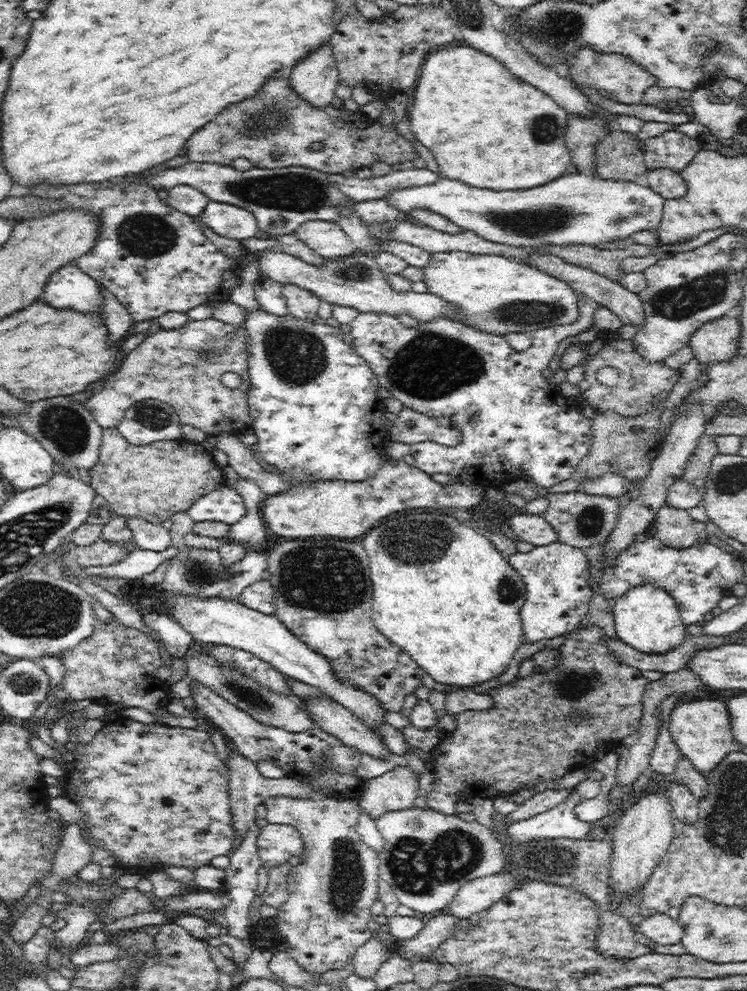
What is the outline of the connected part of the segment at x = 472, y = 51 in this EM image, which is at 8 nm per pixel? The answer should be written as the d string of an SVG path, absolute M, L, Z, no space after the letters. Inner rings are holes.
M452 44L442 50L432 52L426 58L417 84L414 86L413 91L410 92L410 105L412 110L407 114L411 123L411 132L419 142L434 154L434 158L436 158L436 162L439 165L440 176L458 180L473 188L494 190L495 192L521 191L522 189L534 188L552 182L559 176L564 175L572 162L570 151L565 143L568 113L561 106L558 106L558 103L545 92L538 90L522 79L518 80L516 76L512 76L510 69L504 67L496 58L484 54L468 44Z

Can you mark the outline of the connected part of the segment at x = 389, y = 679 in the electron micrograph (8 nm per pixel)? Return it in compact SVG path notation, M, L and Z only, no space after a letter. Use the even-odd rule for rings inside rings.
M319 535L318 538L308 538L308 540L290 540L290 542L284 542L284 544L276 546L276 548L270 552L267 556L267 569L271 572L269 581L272 583L274 589L274 614L286 625L286 628L289 628L290 632L293 632L304 644L314 649L314 652L322 654L330 660L330 665L332 665L332 669L335 670L337 680L358 687L358 689L362 689L362 691L376 697L376 699L380 701L380 705L384 707L384 710L400 712L405 698L409 694L414 693L418 687L422 686L422 678L425 672L403 648L400 648L389 638L386 638L374 624L373 616L371 615L372 578L370 578L370 562L368 562L368 554L366 554L364 546L362 546L360 542L350 542L350 540L332 538L332 536L328 535L325 535L324 538Z

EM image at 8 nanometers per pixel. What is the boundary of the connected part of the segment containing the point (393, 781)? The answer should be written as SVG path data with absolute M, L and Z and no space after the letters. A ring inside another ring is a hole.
M406 764L368 779L357 801L360 810L375 820L384 813L414 807L418 788L418 777Z

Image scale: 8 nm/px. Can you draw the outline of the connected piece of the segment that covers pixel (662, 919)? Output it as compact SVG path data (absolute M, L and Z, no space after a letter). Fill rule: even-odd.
M667 914L646 917L639 925L638 932L658 945L678 944L683 938L682 925L678 920L672 920Z

